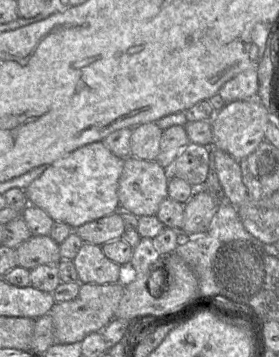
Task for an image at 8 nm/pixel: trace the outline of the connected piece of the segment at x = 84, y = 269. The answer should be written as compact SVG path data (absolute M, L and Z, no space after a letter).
M83 243L73 262L80 283L111 284L121 281L121 266L105 256L102 246Z

